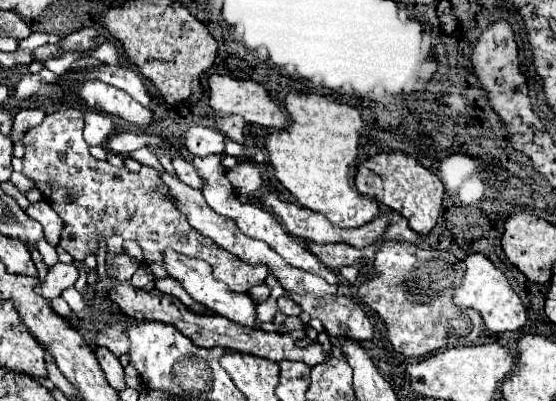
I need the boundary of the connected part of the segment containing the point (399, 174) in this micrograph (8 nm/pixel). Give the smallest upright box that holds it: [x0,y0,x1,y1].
[355,153,443,235]

